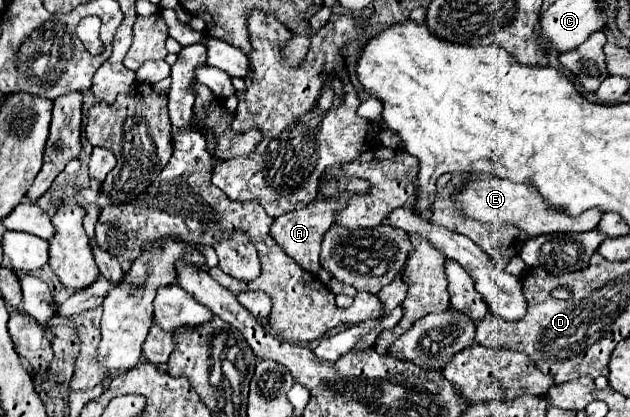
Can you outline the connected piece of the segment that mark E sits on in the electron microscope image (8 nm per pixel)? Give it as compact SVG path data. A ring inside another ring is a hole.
M485 177L485 179L471 179L463 191L455 193L455 203L469 215L477 217L479 221L501 221L501 223L513 223L521 231L525 231L527 237L535 235L547 235L547 233L571 233L571 231L595 231L603 211L601 209L589 209L581 213L579 217L567 215L563 209L555 209L543 197L539 191L529 183L513 183L499 177Z

